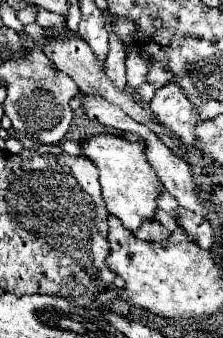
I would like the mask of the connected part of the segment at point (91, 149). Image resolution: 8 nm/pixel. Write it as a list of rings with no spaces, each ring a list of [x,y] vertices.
[[[97,134],[81,140],[81,148],[83,156],[93,160],[99,168],[99,182],[107,212],[117,216],[131,232],[135,232],[141,222],[153,220],[153,214],[157,210],[155,200],[161,192],[161,182],[157,180],[153,166],[145,160],[143,144],[127,142],[125,138],[119,138],[115,134]]]

